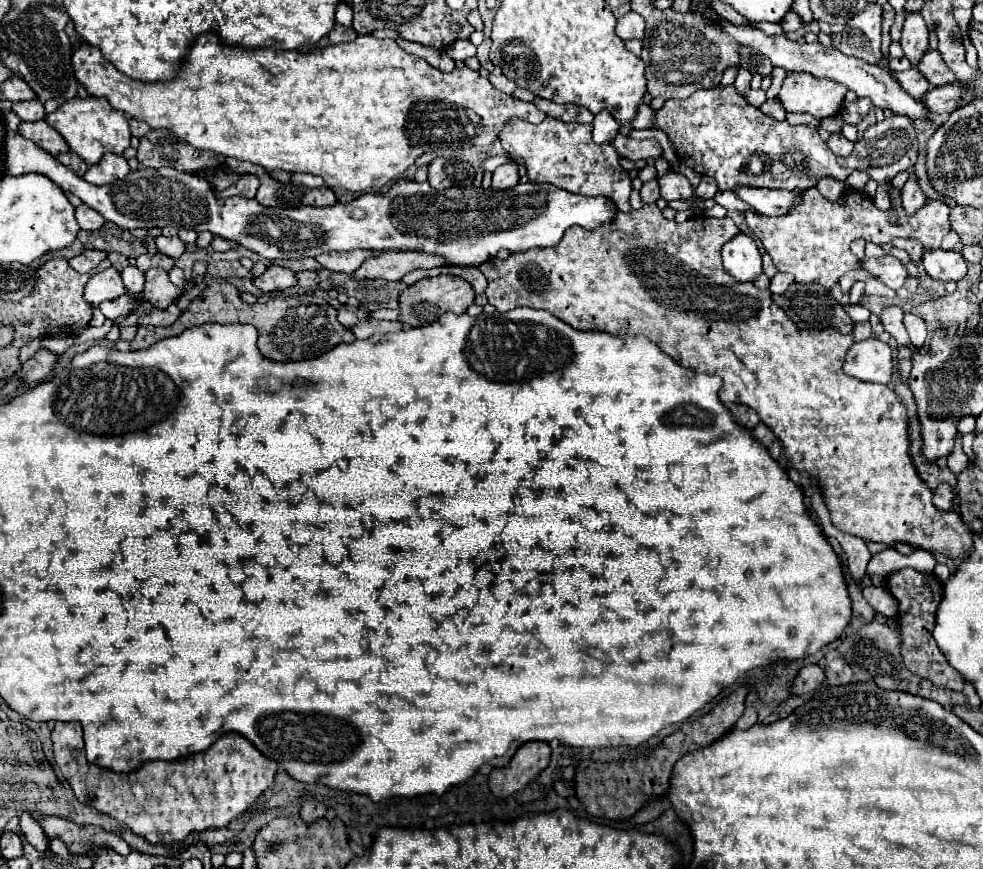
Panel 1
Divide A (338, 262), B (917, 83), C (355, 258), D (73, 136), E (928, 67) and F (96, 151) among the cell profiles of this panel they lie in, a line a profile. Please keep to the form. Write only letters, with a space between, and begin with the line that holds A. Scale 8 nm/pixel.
A C
B
D F
E

